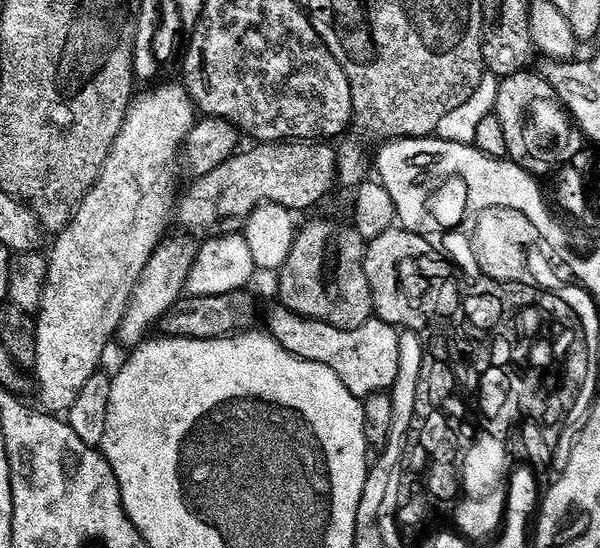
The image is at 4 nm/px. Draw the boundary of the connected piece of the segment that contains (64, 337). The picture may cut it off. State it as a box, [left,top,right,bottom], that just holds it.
[34,83,198,414]

